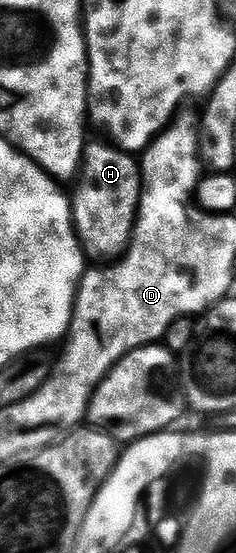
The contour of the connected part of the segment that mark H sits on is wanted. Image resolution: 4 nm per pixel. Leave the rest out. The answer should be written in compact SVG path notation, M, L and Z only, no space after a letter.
M87 141L80 171L83 186L72 194L74 229L78 232L78 241L91 259L98 258L94 260L113 259L130 245L134 220L141 203L142 168L139 159L113 141L105 141Z

